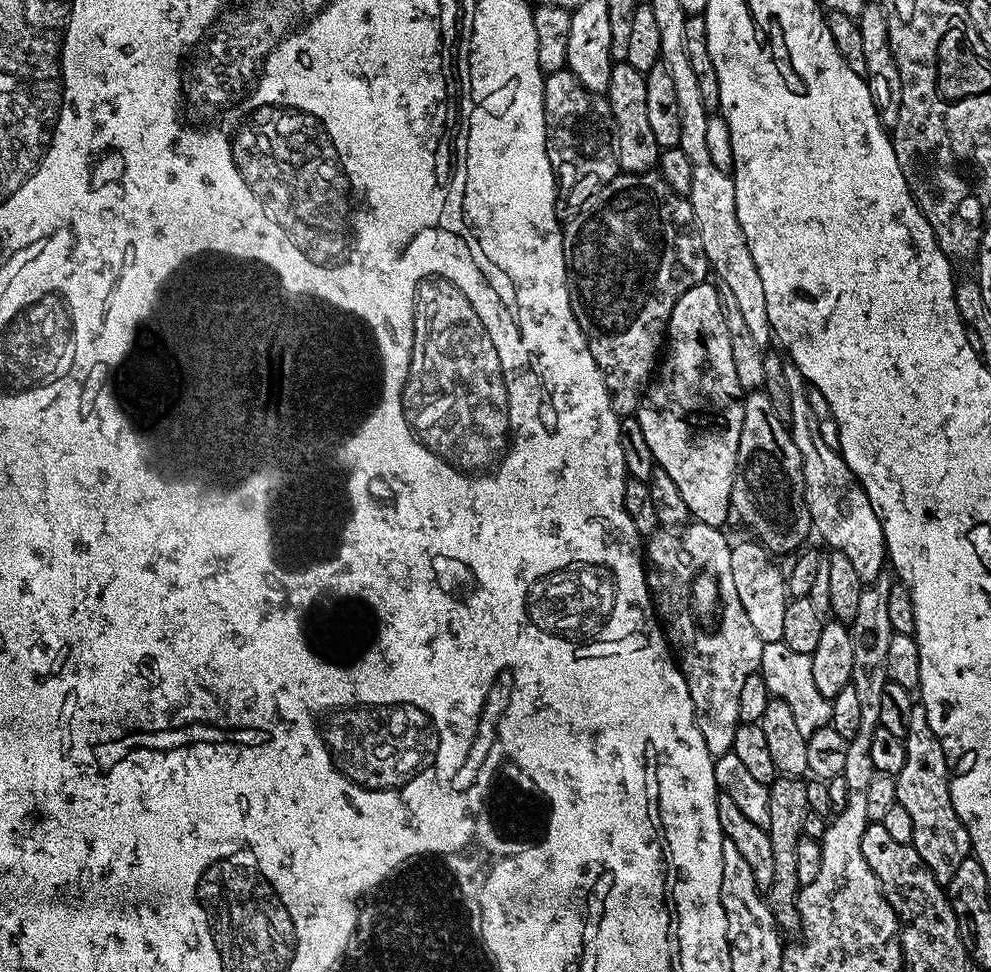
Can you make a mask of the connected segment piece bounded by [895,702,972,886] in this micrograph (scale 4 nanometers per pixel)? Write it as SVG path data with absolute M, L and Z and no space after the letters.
M919 702L913 703L910 710L910 730L904 737L904 745L906 766L902 766L902 770L895 777L896 803L902 806L902 810L906 810L906 814L910 814L910 822L914 822L912 847L918 850L922 862L926 862L938 883L947 886L950 878L954 878L958 866L962 866L962 862L969 859L972 843L950 798L950 769L946 754L942 750L942 742L938 742L934 730L930 730L926 710Z

